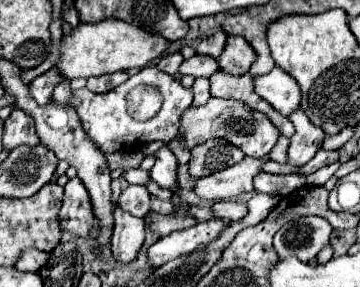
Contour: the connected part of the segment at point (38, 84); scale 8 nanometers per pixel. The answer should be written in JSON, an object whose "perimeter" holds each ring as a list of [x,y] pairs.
{"perimeter":[[[50,69],[46,71],[44,75],[36,77],[32,83],[30,83],[30,95],[34,97],[34,101],[38,105],[46,105],[52,97],[52,91],[54,87],[62,81],[62,75],[56,71],[56,69]]]}

